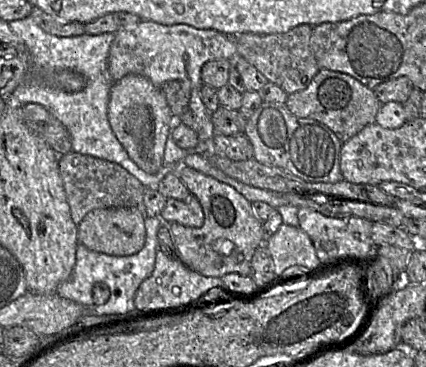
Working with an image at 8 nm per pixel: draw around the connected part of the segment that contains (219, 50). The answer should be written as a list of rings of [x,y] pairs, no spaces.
[[[140,20],[135,26],[121,27],[115,33],[108,56],[108,71],[114,82],[135,74],[148,78],[158,87],[169,80],[187,80],[191,90],[201,89],[201,69],[206,62],[219,59],[232,62],[236,56],[239,55],[234,38],[219,31]]]

